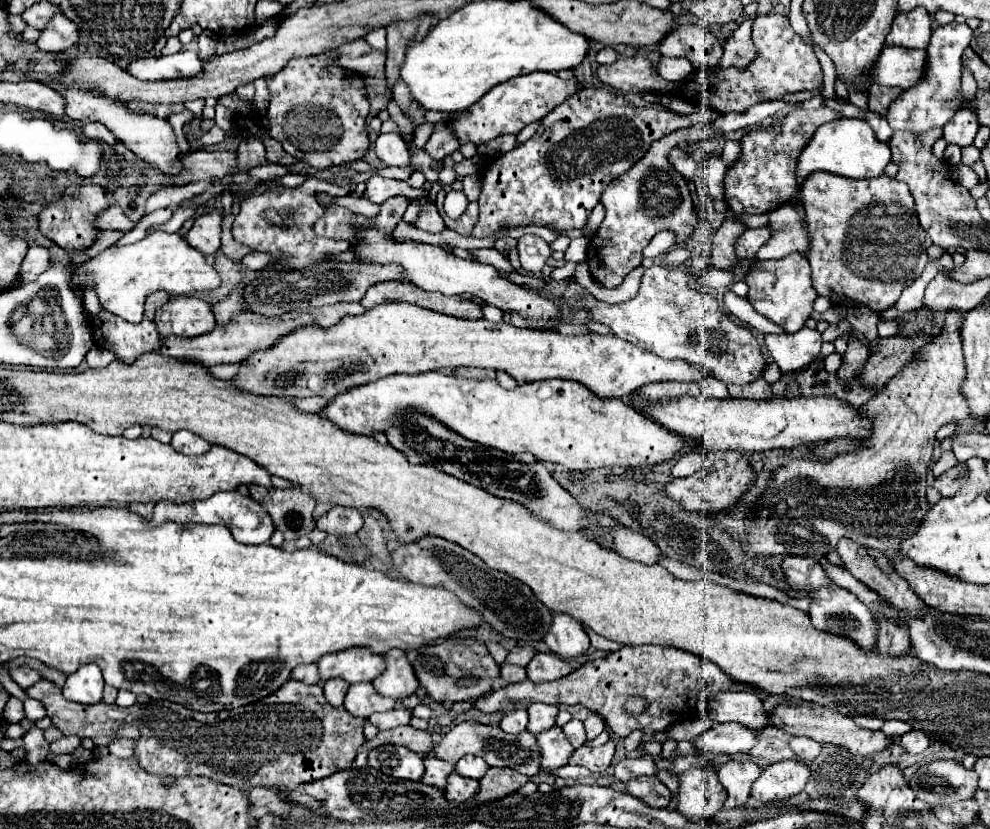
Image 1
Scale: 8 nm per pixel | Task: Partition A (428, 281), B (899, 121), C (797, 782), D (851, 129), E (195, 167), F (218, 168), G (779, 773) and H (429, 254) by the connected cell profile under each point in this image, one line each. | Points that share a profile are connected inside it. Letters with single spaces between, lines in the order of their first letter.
A H
B
C G
D
E F

